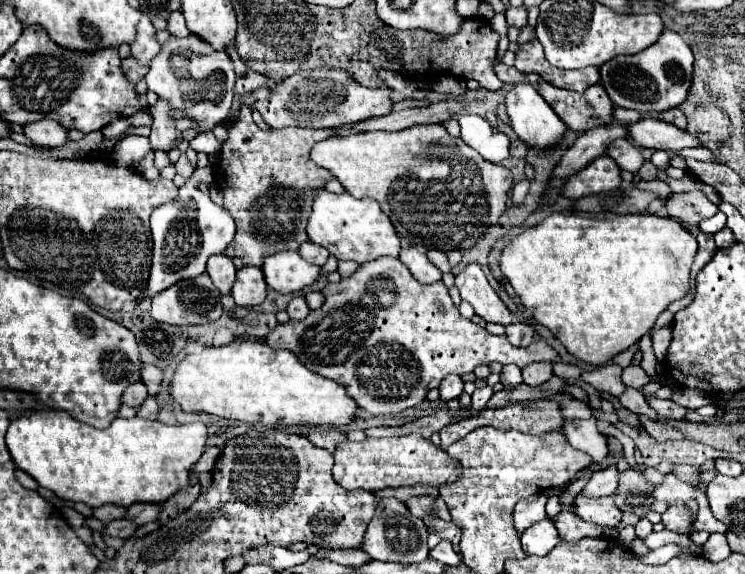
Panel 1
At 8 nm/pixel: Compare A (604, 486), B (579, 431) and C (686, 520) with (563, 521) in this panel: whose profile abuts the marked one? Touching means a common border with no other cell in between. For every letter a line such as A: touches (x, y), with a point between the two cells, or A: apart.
A: apart
B: apart
C: apart

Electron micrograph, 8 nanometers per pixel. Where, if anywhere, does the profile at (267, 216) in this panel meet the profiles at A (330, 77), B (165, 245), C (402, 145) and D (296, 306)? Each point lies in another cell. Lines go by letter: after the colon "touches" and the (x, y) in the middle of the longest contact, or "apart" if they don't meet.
A: touches (301, 127)
B: touches (234, 224)
C: touches (360, 132)
D: apart

